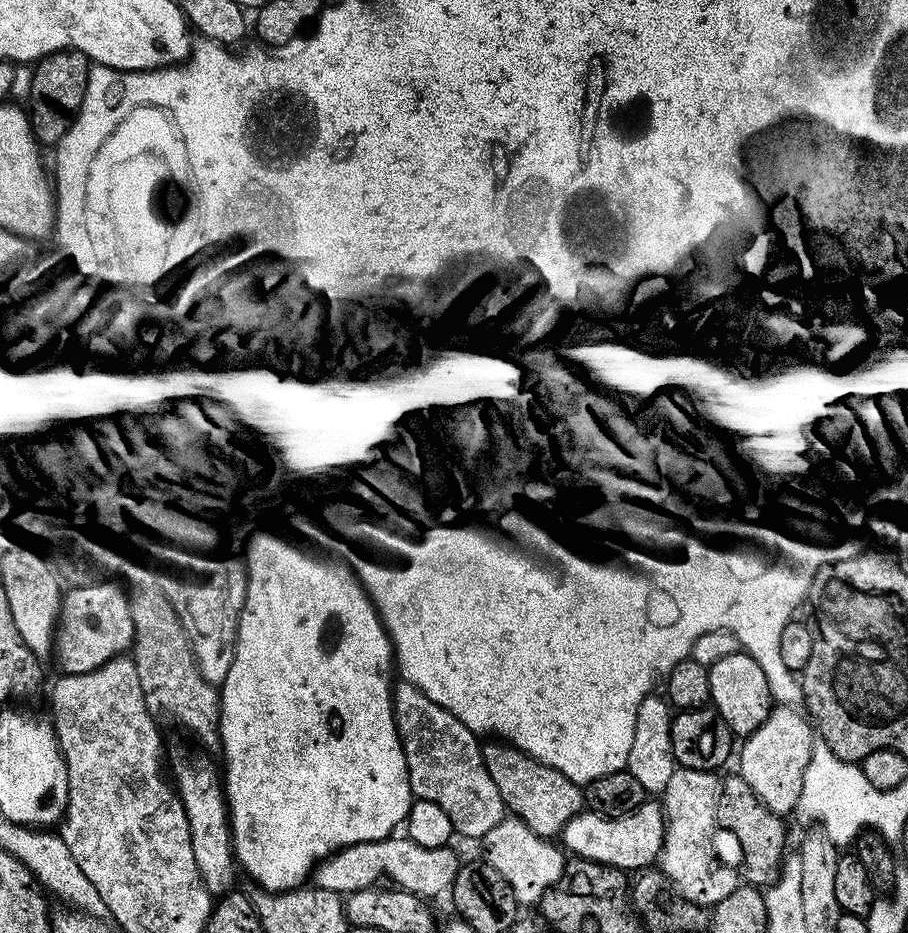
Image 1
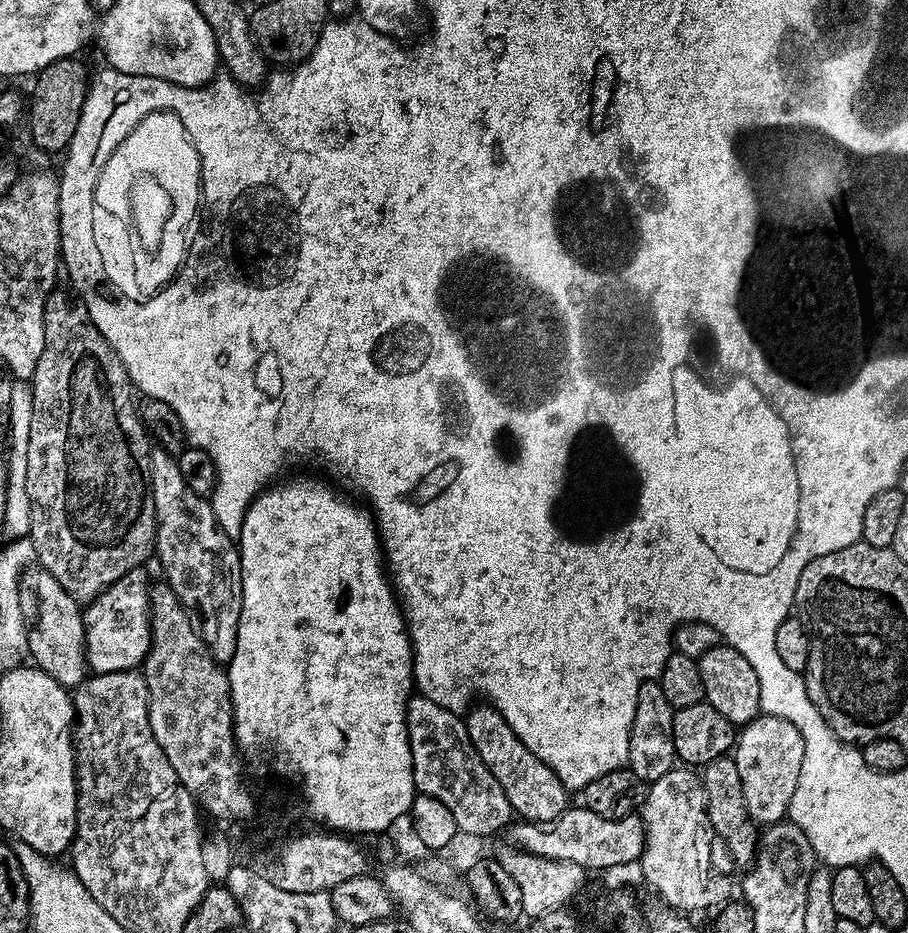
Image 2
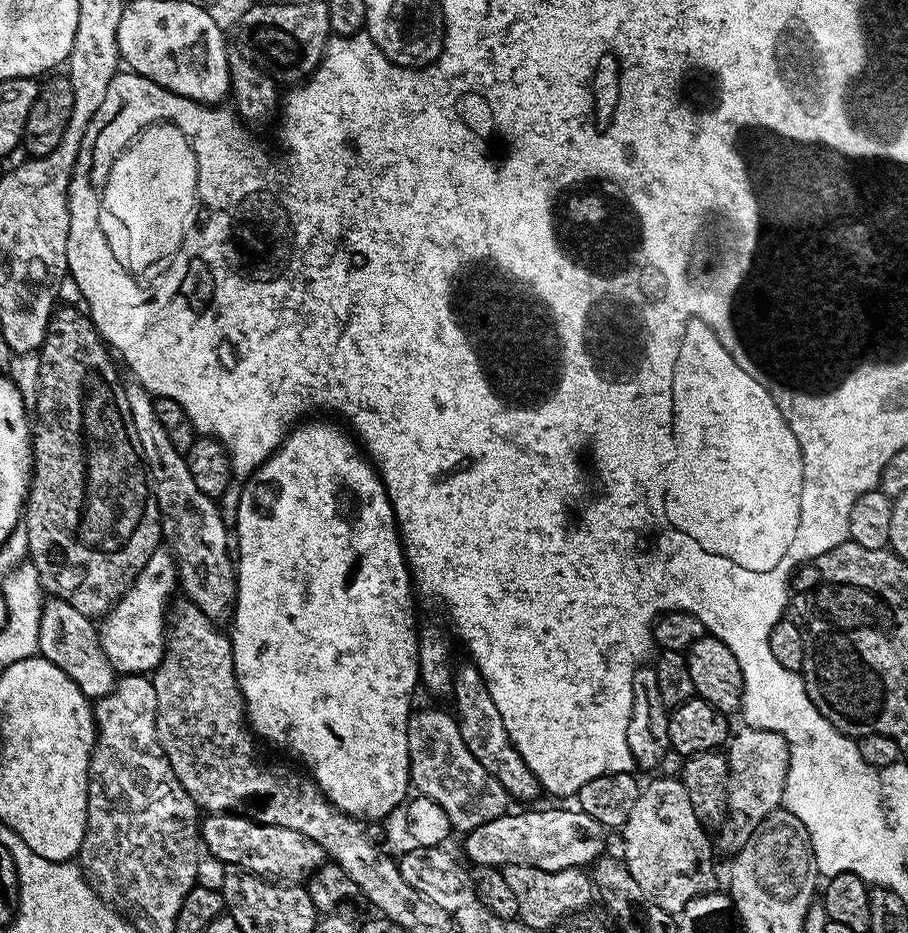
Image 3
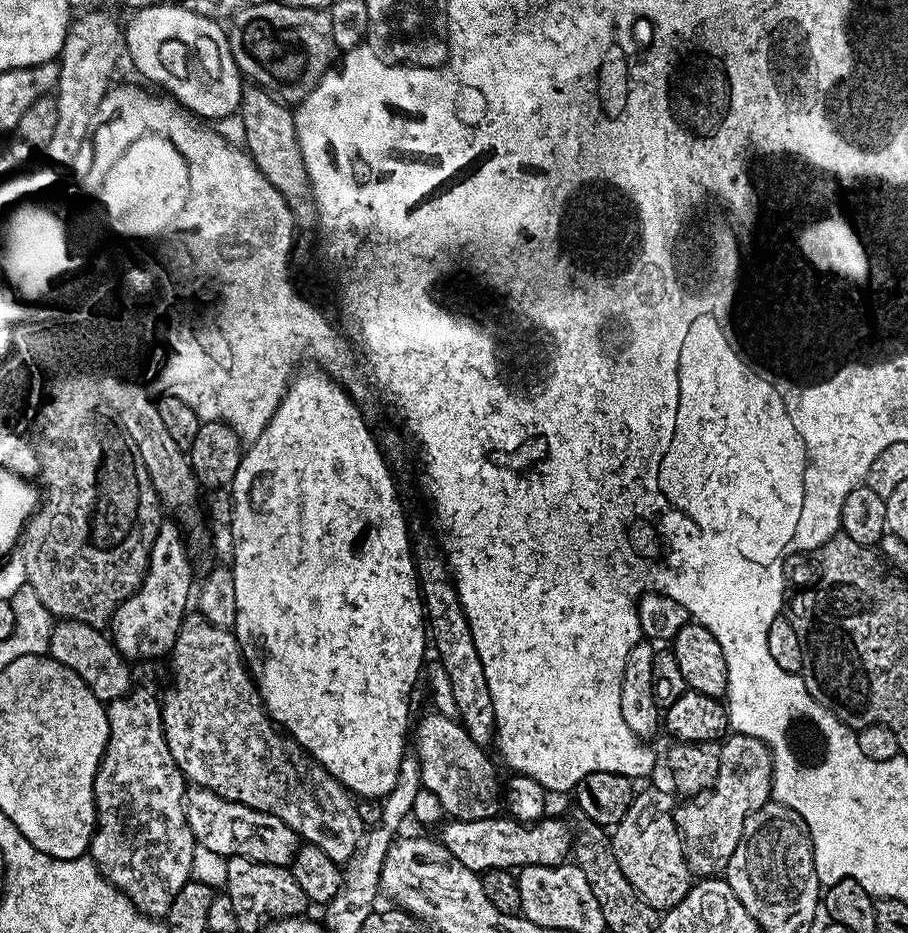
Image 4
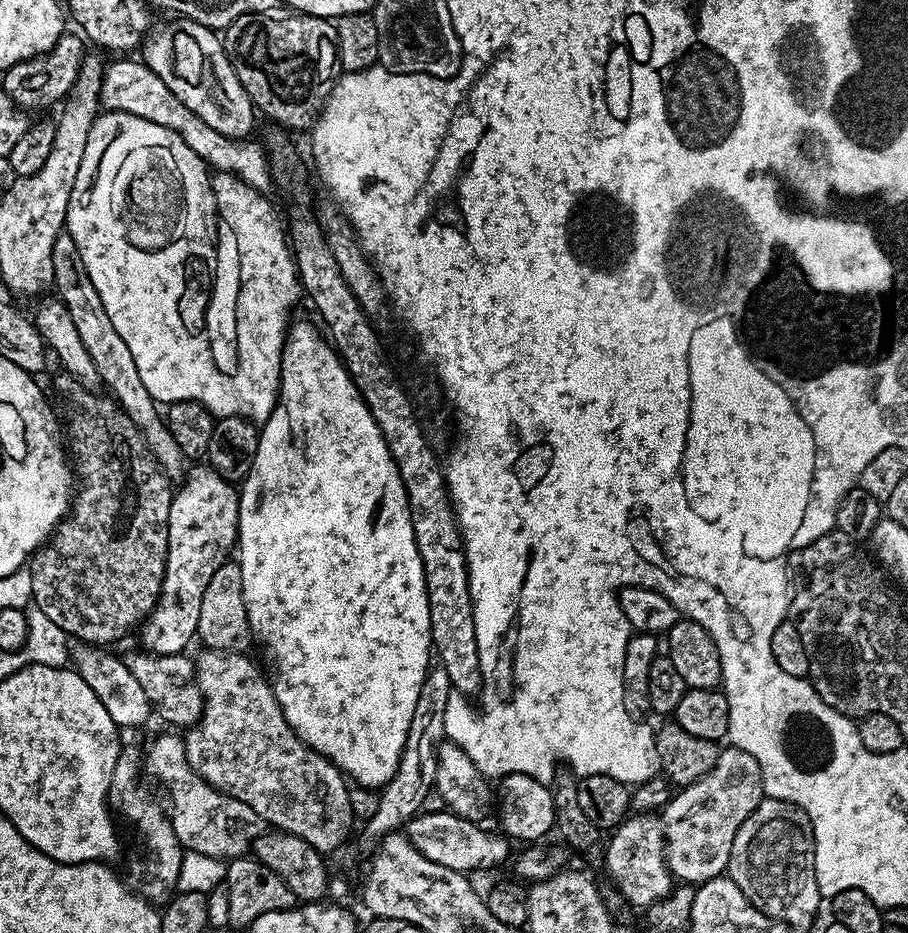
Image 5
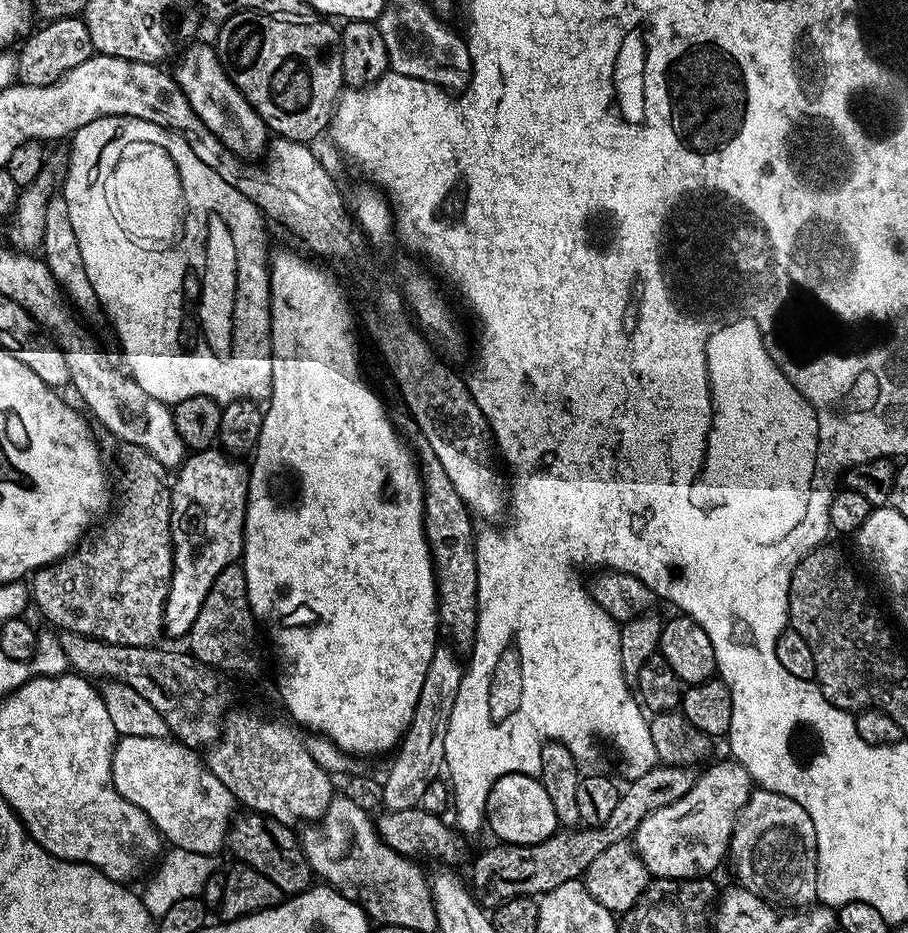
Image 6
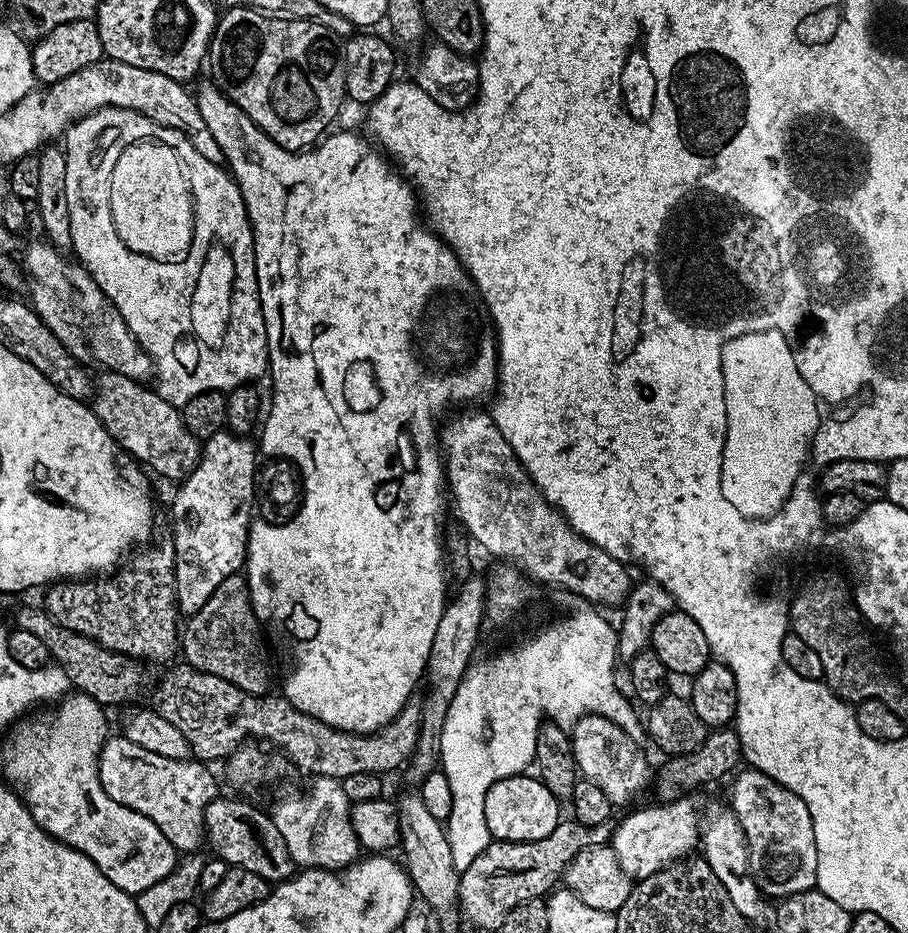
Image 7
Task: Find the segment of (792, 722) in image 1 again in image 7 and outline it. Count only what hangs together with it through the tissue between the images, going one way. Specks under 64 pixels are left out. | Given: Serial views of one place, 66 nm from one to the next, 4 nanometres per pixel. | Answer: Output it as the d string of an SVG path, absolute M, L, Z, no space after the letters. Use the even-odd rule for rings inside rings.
M681 798L671 802L661 803L660 808L640 808L637 812L632 812L619 825L615 825L610 841L610 847L616 855L616 863L622 866L622 870L627 876L632 877L633 881L645 880L650 874L654 874L663 868L669 868L677 860L683 860L697 851L698 845L702 840L702 828L696 824L696 808L688 798Z

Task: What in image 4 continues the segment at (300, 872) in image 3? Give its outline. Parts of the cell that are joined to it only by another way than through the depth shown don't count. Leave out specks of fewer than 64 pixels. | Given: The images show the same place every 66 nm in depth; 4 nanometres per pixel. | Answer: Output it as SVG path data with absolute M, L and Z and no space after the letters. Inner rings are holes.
M196 788L193 793L187 797L186 811L188 826L199 847L225 858L244 856L255 864L288 866L296 859L302 847L300 836L290 826L278 822L278 818L224 800L204 788Z

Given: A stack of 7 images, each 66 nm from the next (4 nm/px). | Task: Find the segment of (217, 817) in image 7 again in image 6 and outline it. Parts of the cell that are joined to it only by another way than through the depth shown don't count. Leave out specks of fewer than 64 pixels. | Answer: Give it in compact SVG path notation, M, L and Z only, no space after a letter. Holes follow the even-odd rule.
M249 811L244 815L248 816L240 814L233 819L228 830L227 847L229 849L232 847L233 854L240 856L236 858L239 858L245 864L249 864L254 870L258 870L258 874L266 874L266 878L270 878L270 882L274 882L274 886L278 886L281 893L305 892L313 883L314 873L304 853L304 847L300 845L297 833L295 831L292 833L291 827L278 826L276 821L271 820L269 816L261 816L258 812Z

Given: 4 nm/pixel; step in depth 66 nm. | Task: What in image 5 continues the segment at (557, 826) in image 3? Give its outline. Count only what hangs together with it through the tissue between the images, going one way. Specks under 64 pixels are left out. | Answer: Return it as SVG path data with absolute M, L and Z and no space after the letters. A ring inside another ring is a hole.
M447 810L443 812L421 811L406 824L406 837L420 853L438 866L446 866L455 872L473 874L483 868L492 868L508 856L508 836L499 831L487 832L475 820L464 820Z

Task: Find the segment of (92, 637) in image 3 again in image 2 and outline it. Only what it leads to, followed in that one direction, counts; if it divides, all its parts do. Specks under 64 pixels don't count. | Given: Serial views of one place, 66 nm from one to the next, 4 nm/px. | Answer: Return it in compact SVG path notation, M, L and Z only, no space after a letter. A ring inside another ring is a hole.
M28 570L20 577L21 606L28 625L28 650L35 667L75 690L89 675L88 660L84 656L84 614L81 605L54 578L43 570Z

